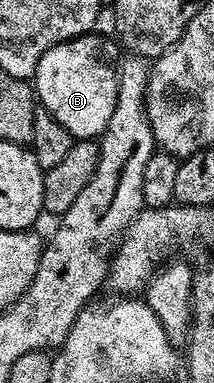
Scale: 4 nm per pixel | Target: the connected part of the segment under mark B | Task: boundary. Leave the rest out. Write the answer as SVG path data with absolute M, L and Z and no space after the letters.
M99 32L82 34L68 42L59 42L47 49L35 69L33 89L37 95L38 105L48 110L58 122L65 124L65 128L69 128L69 132L76 140L98 139L106 131L109 116L113 116L119 91L117 63L121 58L121 50L112 39L111 42L107 38L102 38Z

